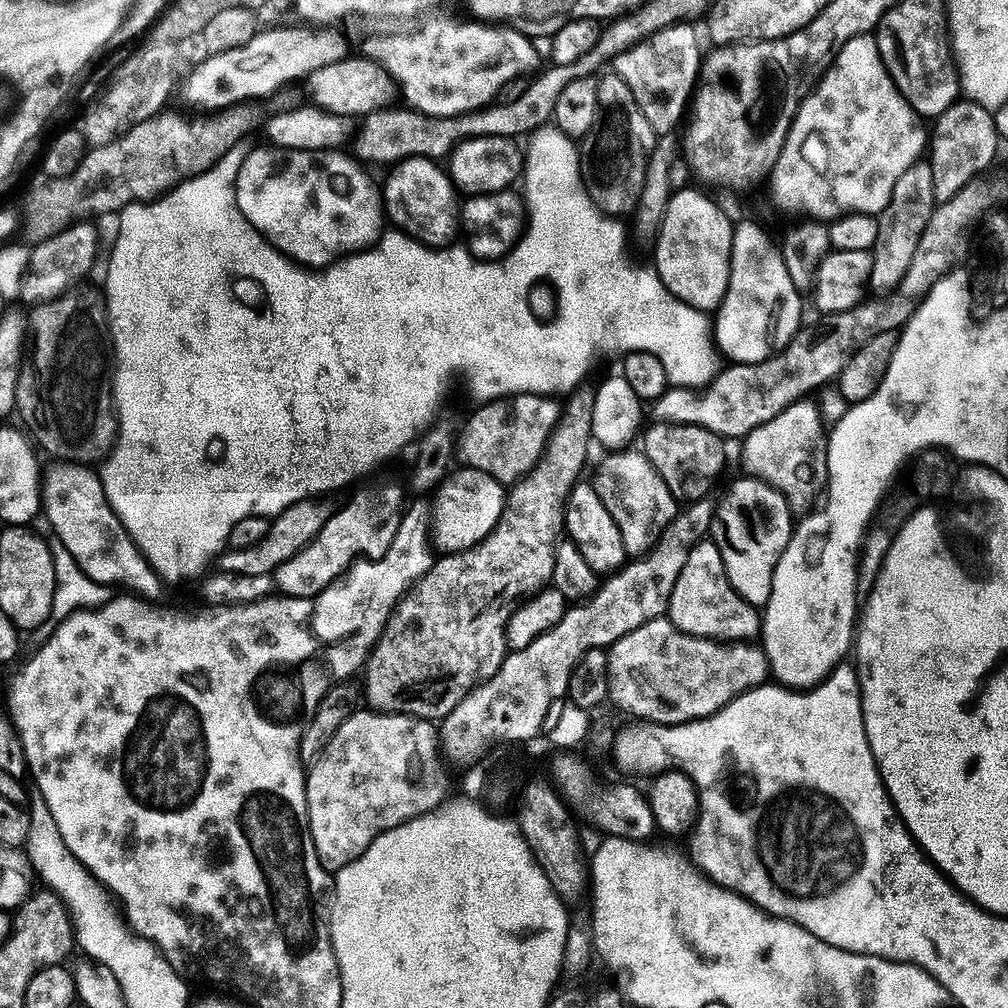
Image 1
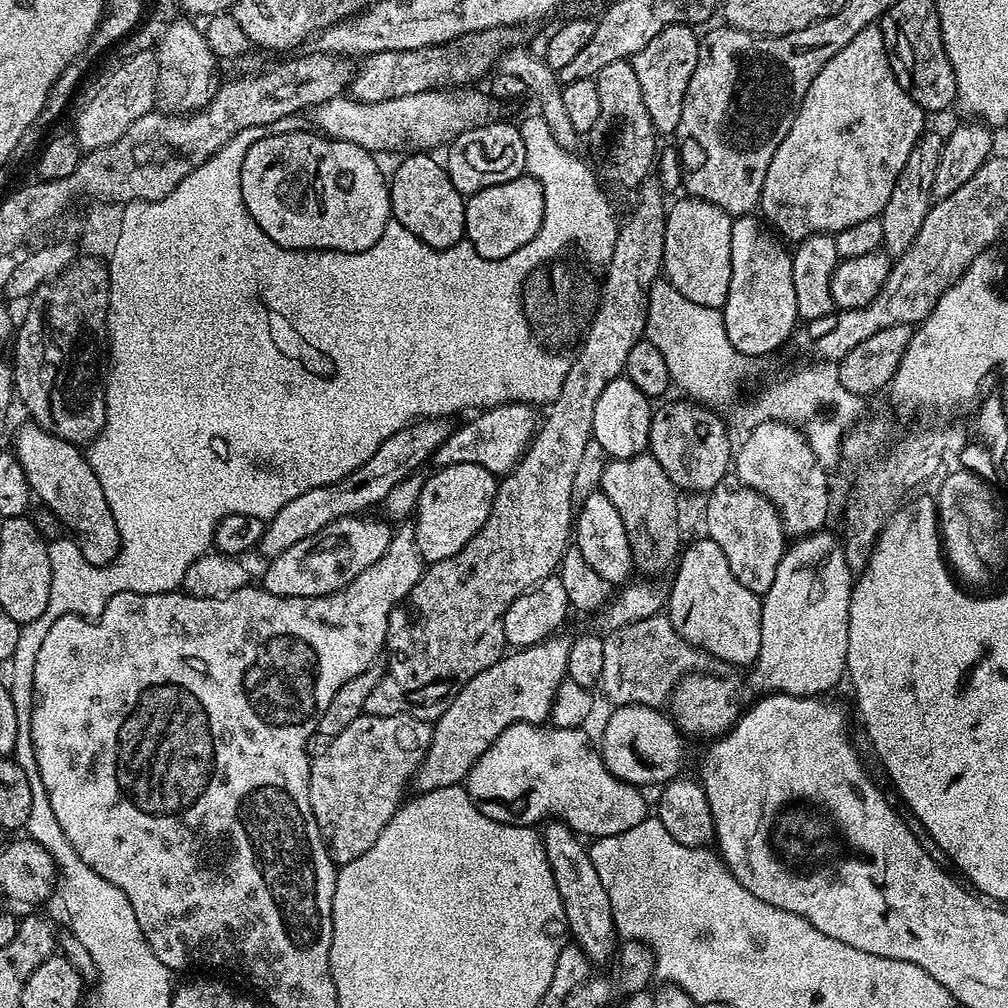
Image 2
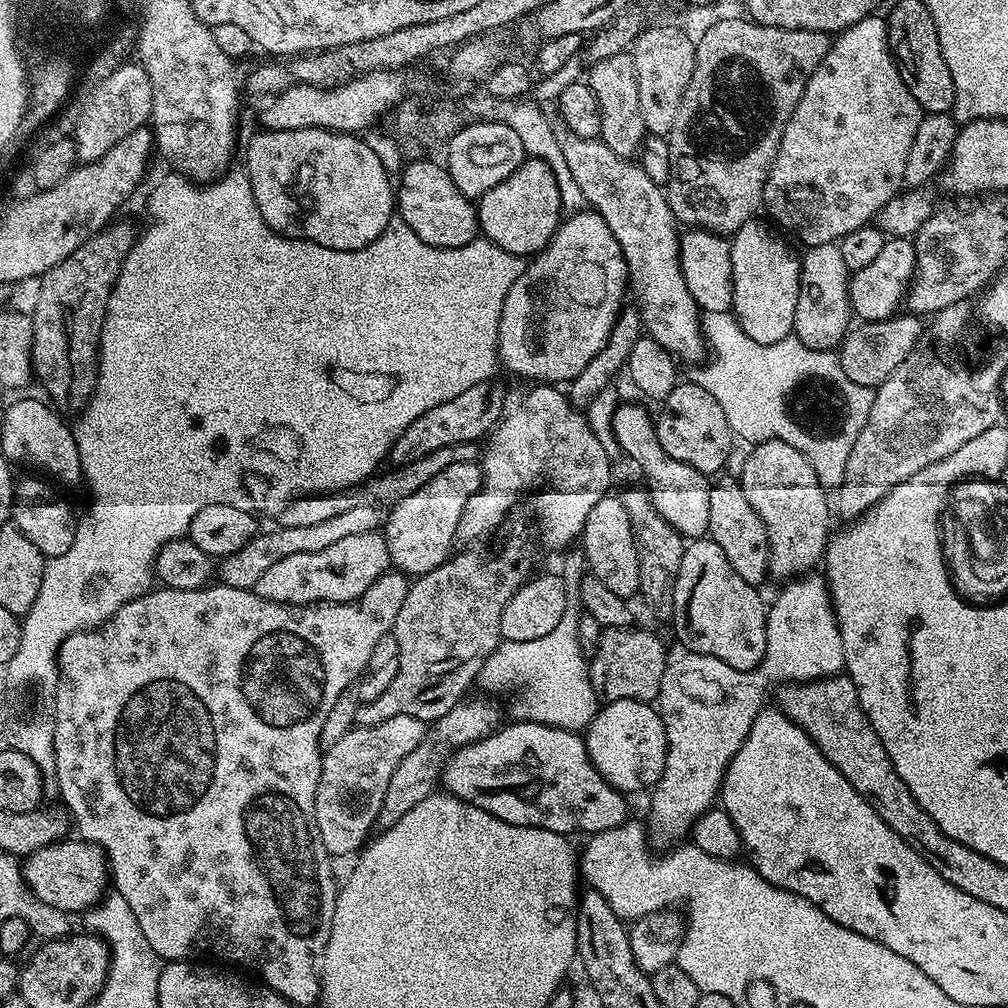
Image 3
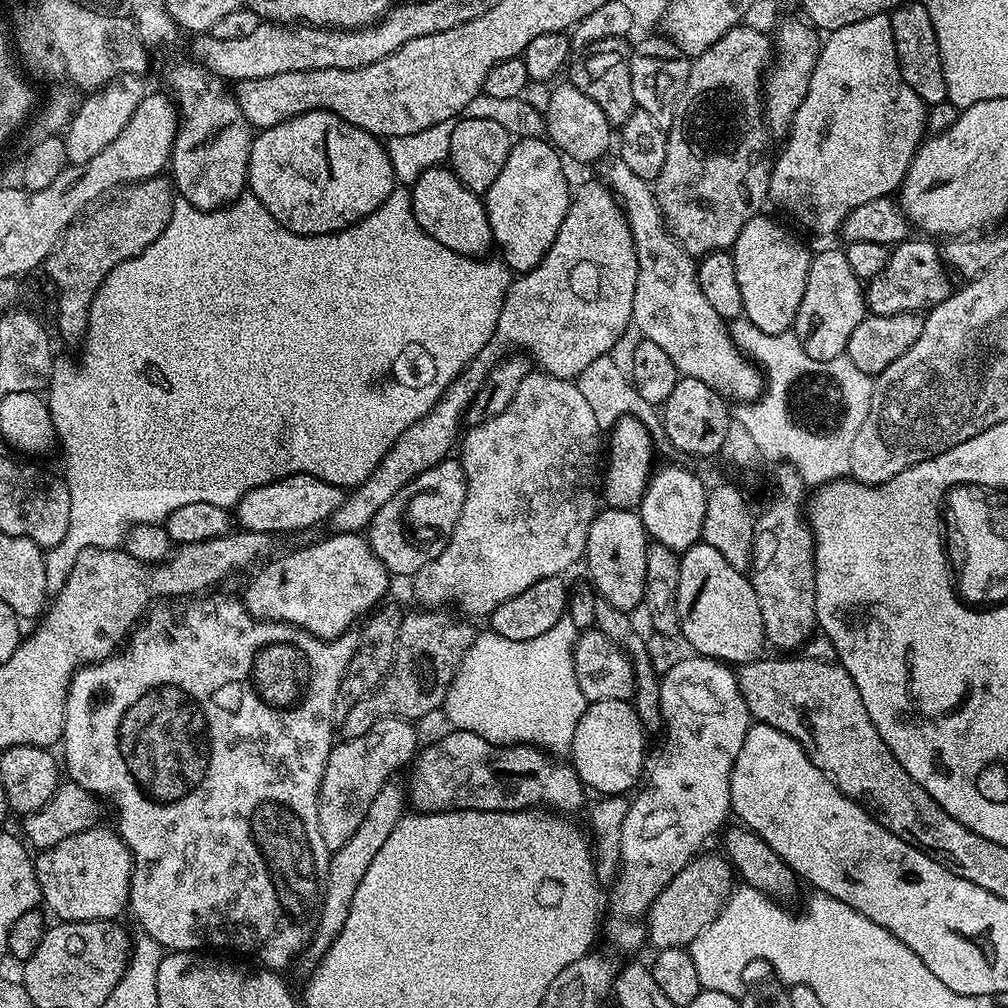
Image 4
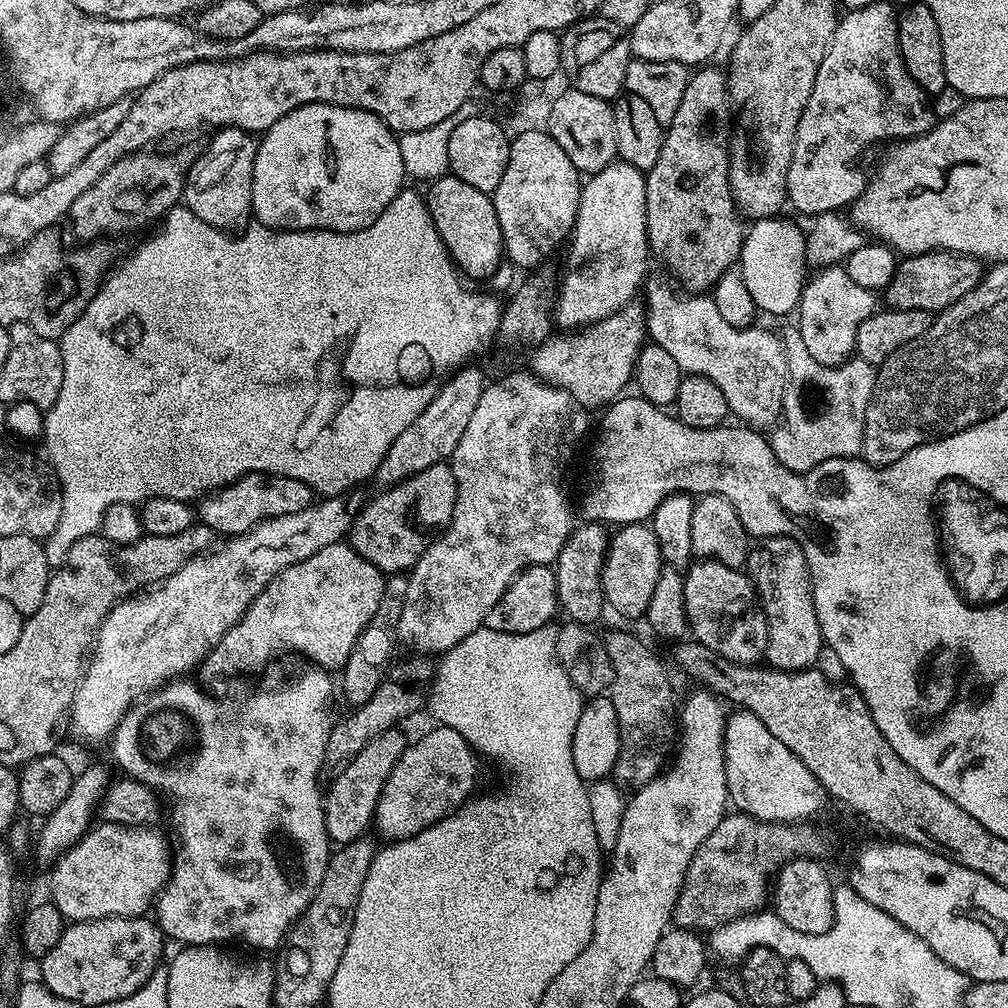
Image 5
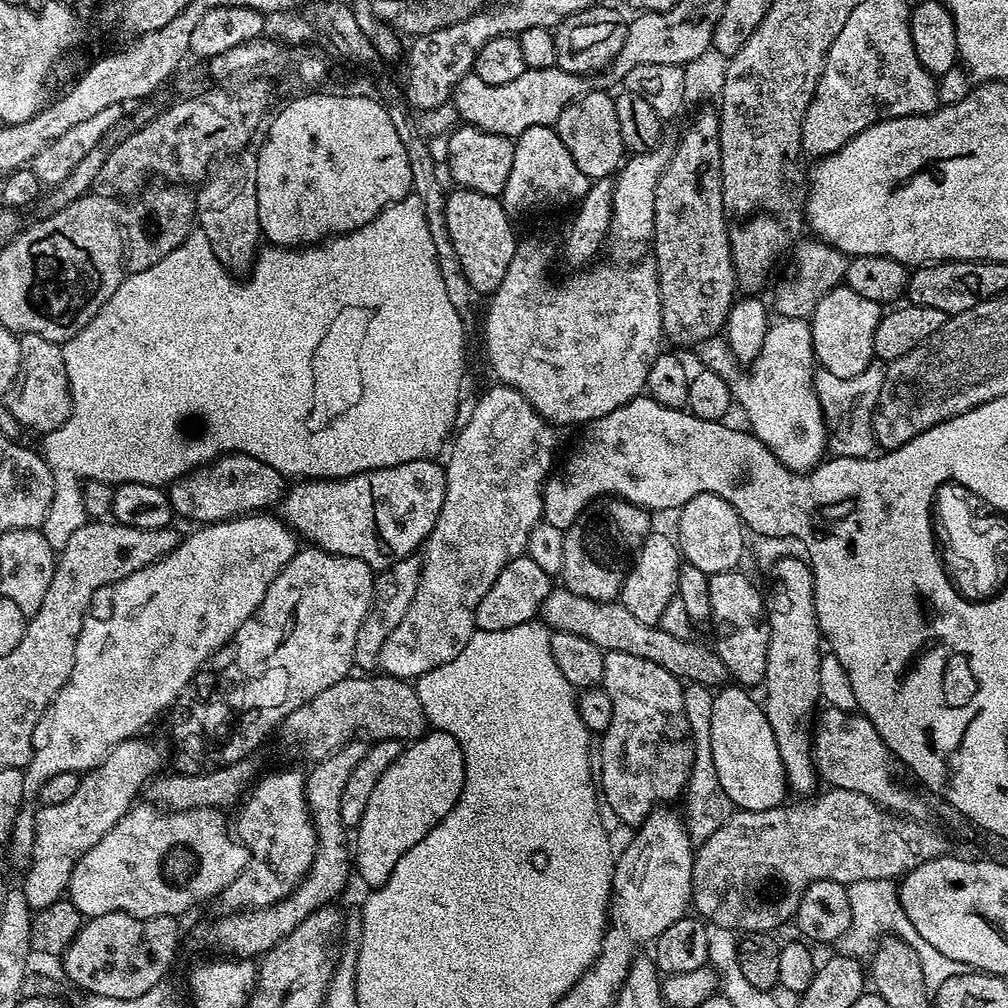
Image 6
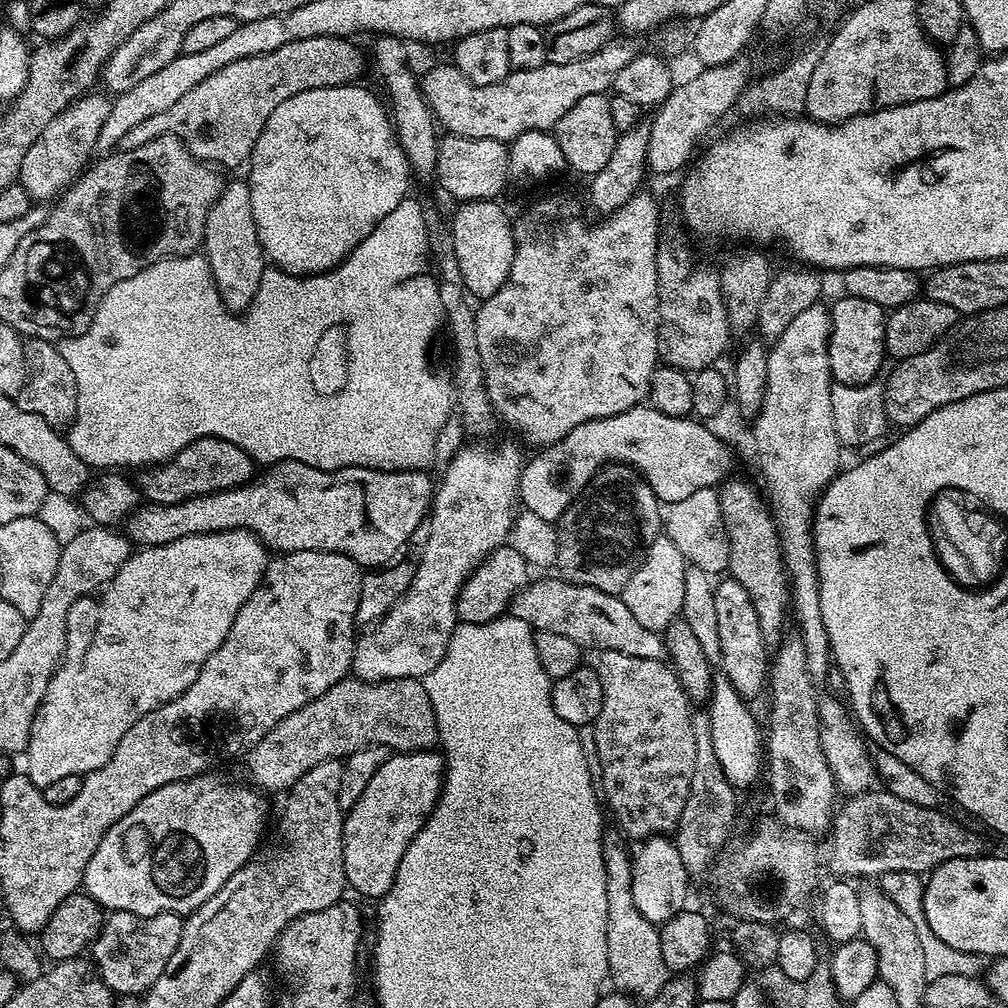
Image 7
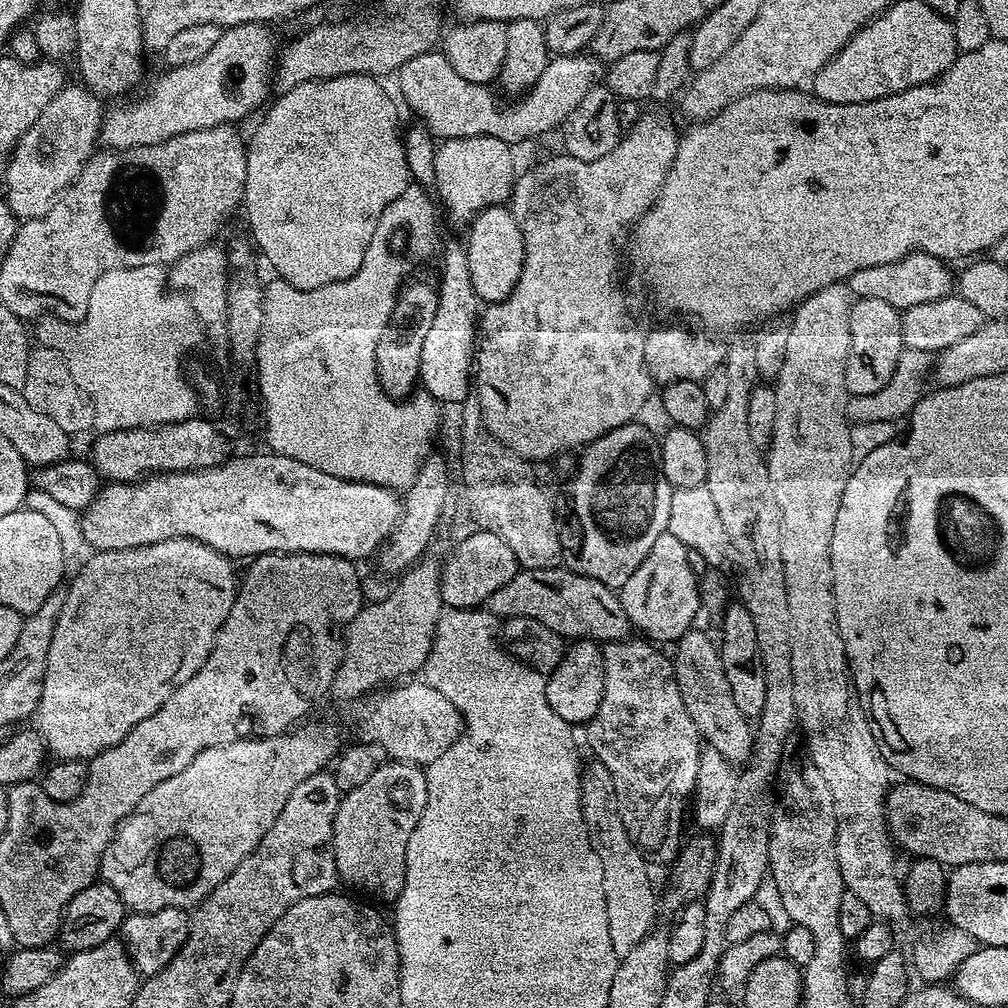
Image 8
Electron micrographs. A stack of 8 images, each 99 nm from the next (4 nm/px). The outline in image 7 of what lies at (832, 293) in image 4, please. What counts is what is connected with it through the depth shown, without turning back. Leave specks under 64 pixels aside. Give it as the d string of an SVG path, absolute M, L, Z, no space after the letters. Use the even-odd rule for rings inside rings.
M841 295L836 305L831 305L832 333L828 339L828 357L832 366L832 379L840 386L859 386L869 384L881 375L880 367L886 361L886 310L874 302L866 302L866 298L854 298Z

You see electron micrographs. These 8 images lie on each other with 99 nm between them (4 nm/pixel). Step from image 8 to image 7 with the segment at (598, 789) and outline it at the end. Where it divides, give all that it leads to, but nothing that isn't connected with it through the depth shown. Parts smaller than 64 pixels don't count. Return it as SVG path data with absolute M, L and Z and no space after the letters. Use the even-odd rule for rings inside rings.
M619 835L604 837L604 869L606 870L606 950L608 951L608 970L610 980L617 984L624 994L640 991L639 999L647 1002L662 990L664 983L670 979L666 962L662 962L662 946L660 945L660 928L649 922L638 910L634 902L632 889L633 853L623 844Z

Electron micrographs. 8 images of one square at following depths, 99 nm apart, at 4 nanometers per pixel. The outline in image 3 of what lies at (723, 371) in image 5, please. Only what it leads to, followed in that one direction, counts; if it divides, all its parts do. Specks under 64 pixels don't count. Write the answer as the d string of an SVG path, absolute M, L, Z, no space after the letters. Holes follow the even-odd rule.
M559 118L552 120L552 129L558 146L562 146L562 158L566 158L566 167L574 177L574 182L578 182L578 190L582 190L585 205L600 213L606 226L610 226L610 234L614 234L614 238L620 243L620 249L624 251L624 260L628 264L628 278L634 288L636 284L636 296L640 299L638 307L643 331L654 337L667 352L681 361L703 361L706 356L706 345L702 320L698 315L694 298L690 298L690 290L686 290L686 280L682 278L680 266L682 232L678 227L676 216L668 205L665 189L652 182L639 163L614 154L599 138L582 138L574 134L574 130L570 130L570 126L566 126L566 122Z

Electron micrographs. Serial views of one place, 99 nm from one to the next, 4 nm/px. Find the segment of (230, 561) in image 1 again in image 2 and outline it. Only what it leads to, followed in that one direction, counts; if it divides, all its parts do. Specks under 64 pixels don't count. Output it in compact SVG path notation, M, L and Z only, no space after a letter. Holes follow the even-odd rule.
M433 418L431 420L415 420L414 423L406 425L398 434L392 434L374 450L374 458L354 474L346 474L338 482L330 486L318 486L314 490L306 490L306 494L298 494L294 502L286 502L274 518L267 521L264 526L264 533L258 545L258 552L264 558L271 558L290 550L294 542L302 542L311 536L321 535L325 530L331 529L342 518L347 516L358 516L369 511L371 504L380 506L394 486L398 486L403 479L420 468L435 457L438 446L446 442L446 438L454 429L454 424L448 418Z

